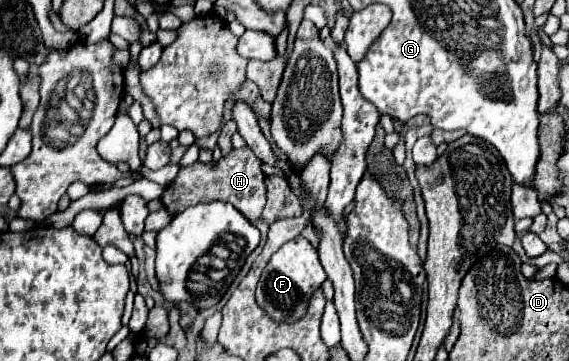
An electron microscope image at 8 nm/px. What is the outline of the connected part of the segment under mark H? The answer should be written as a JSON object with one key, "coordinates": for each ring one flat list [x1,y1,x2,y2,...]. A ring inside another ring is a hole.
{"coordinates":[[233,149,229,155,221,157,217,163,193,163,189,167,181,167,177,177,165,187,161,203,171,213,177,215,189,205,209,203,209,201,229,201,239,209,251,223,257,223,263,207,267,203,267,189,265,189,265,173,261,171,263,161,249,149]]}

